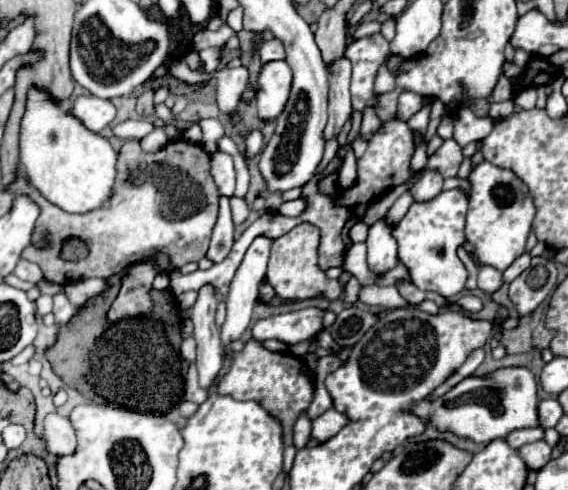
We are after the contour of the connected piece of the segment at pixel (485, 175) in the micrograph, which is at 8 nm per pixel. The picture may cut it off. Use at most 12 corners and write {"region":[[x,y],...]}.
{"region":[[481,162],[465,238],[503,272],[525,252],[533,198],[511,170]]}

